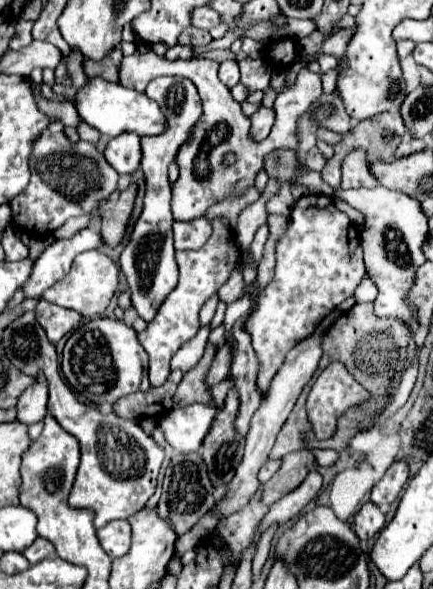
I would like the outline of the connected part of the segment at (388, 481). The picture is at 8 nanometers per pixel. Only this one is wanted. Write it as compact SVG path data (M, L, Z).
M405 460L393 462L389 470L383 474L383 478L371 490L373 504L377 504L379 508L387 508L391 502L399 498L399 492L407 480L409 480L409 464Z

